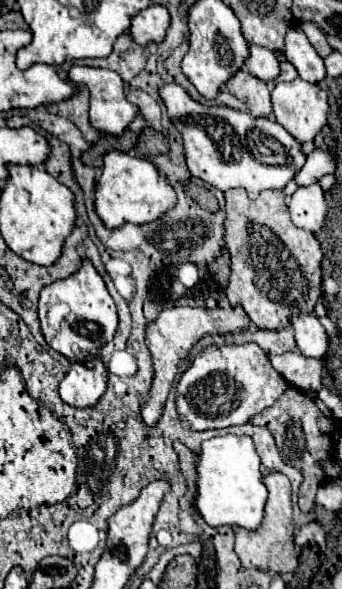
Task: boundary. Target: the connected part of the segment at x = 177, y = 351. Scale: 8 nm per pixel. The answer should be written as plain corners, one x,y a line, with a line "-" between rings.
171,307
159,313
159,317
147,327
147,347
153,355
153,369
155,369
155,377
153,377
153,385
149,391
149,399
145,401
141,415
147,427
155,427
161,411
165,407
167,395
177,379
179,373
179,365
181,361
185,361
185,357
189,355
191,347
203,337
203,335
227,335
227,333
239,333
239,331
247,331
251,325
251,319
245,315
245,311
241,307
235,309
205,309
205,307

